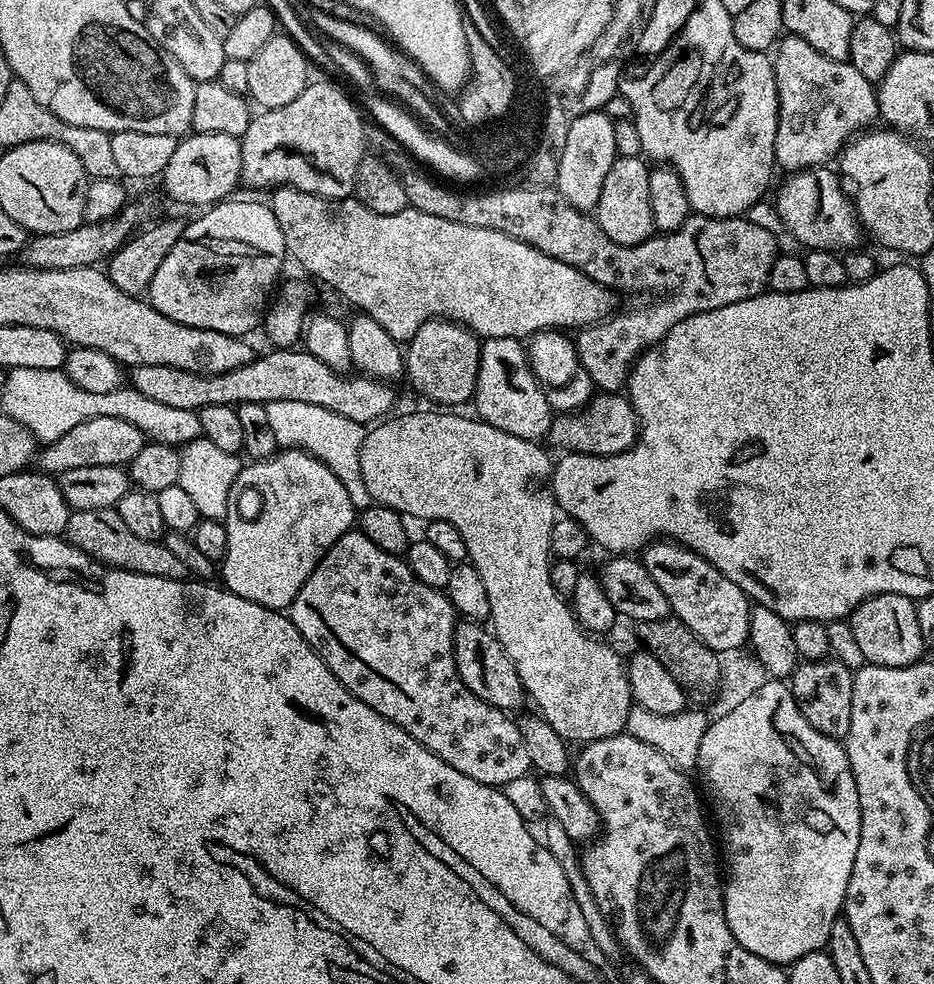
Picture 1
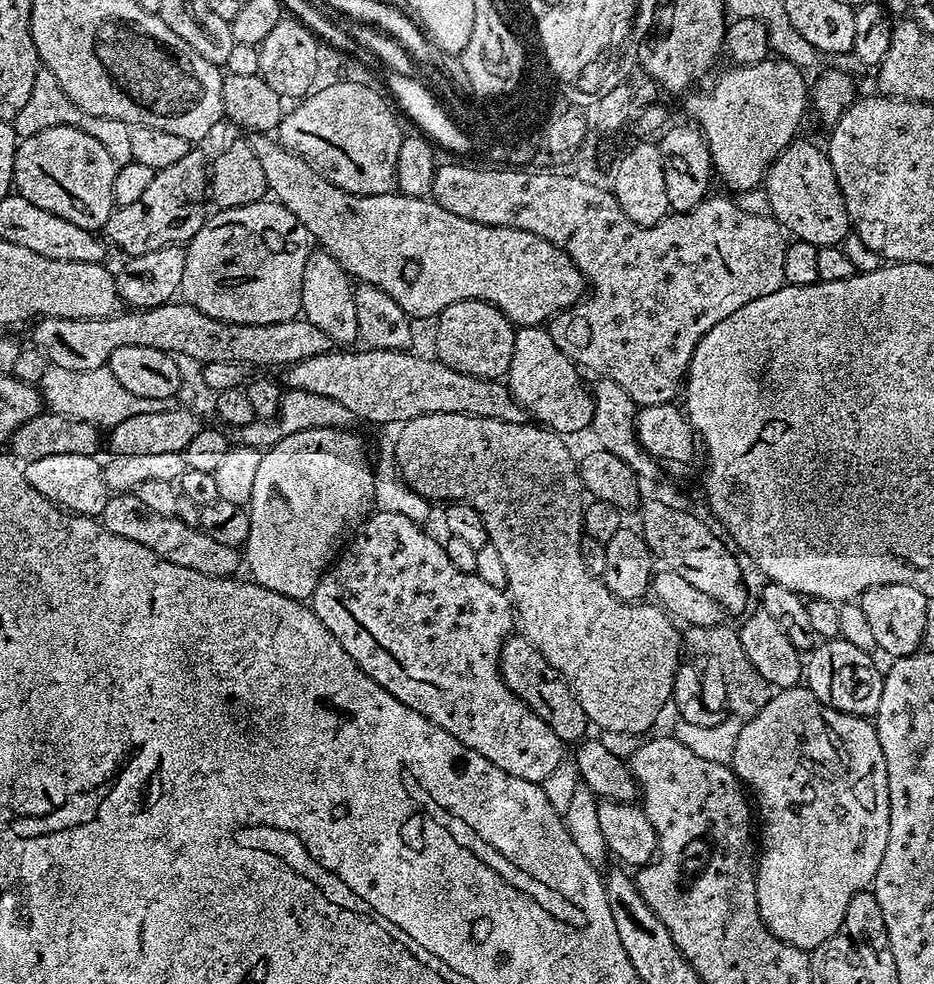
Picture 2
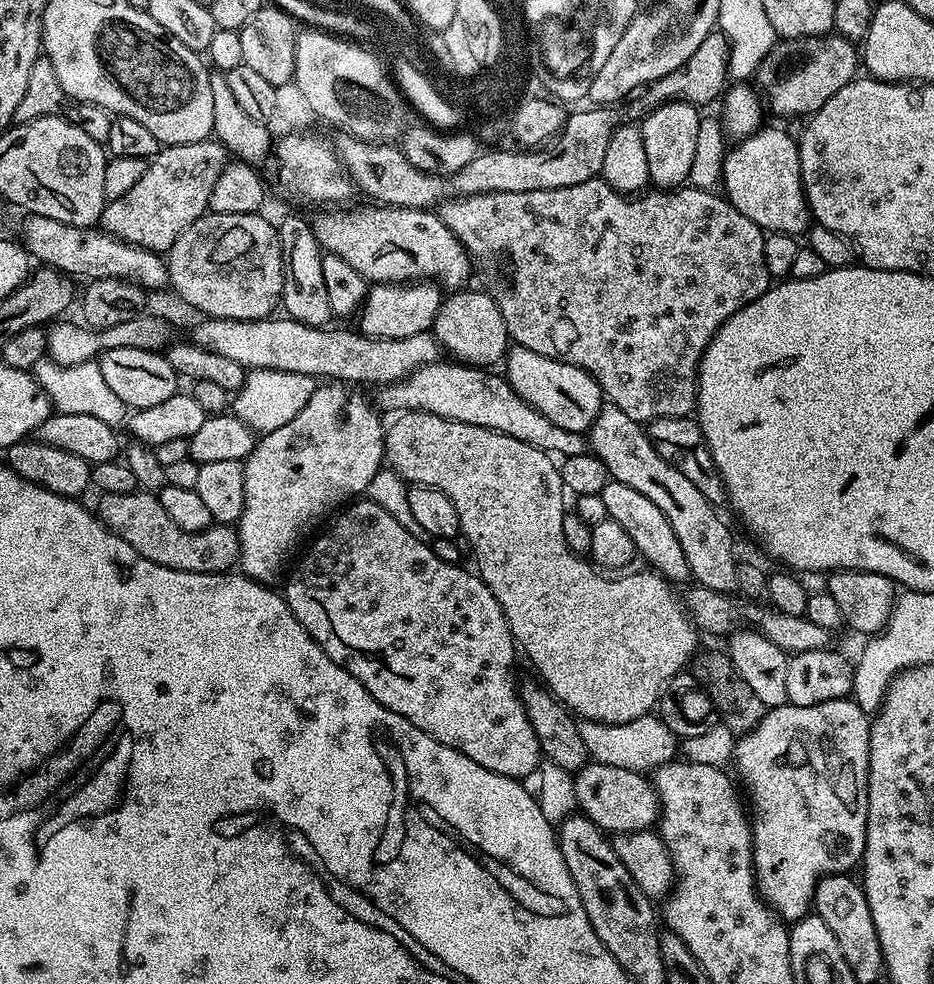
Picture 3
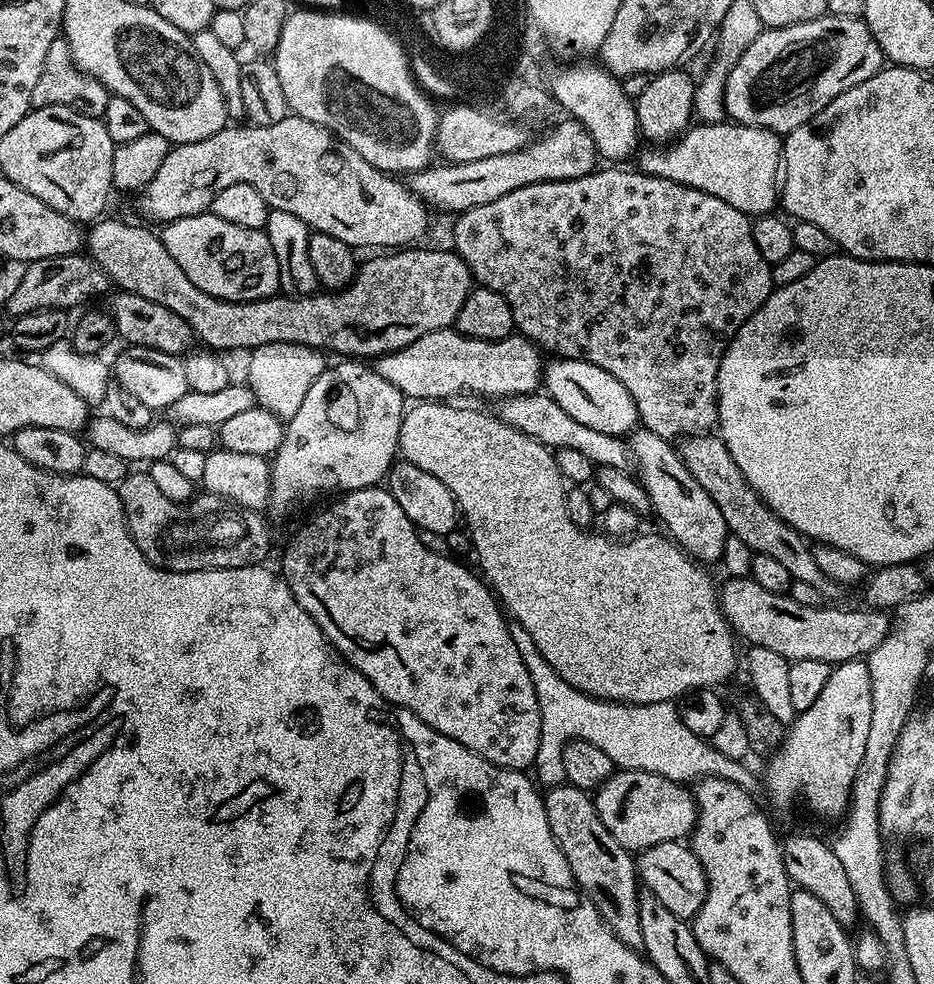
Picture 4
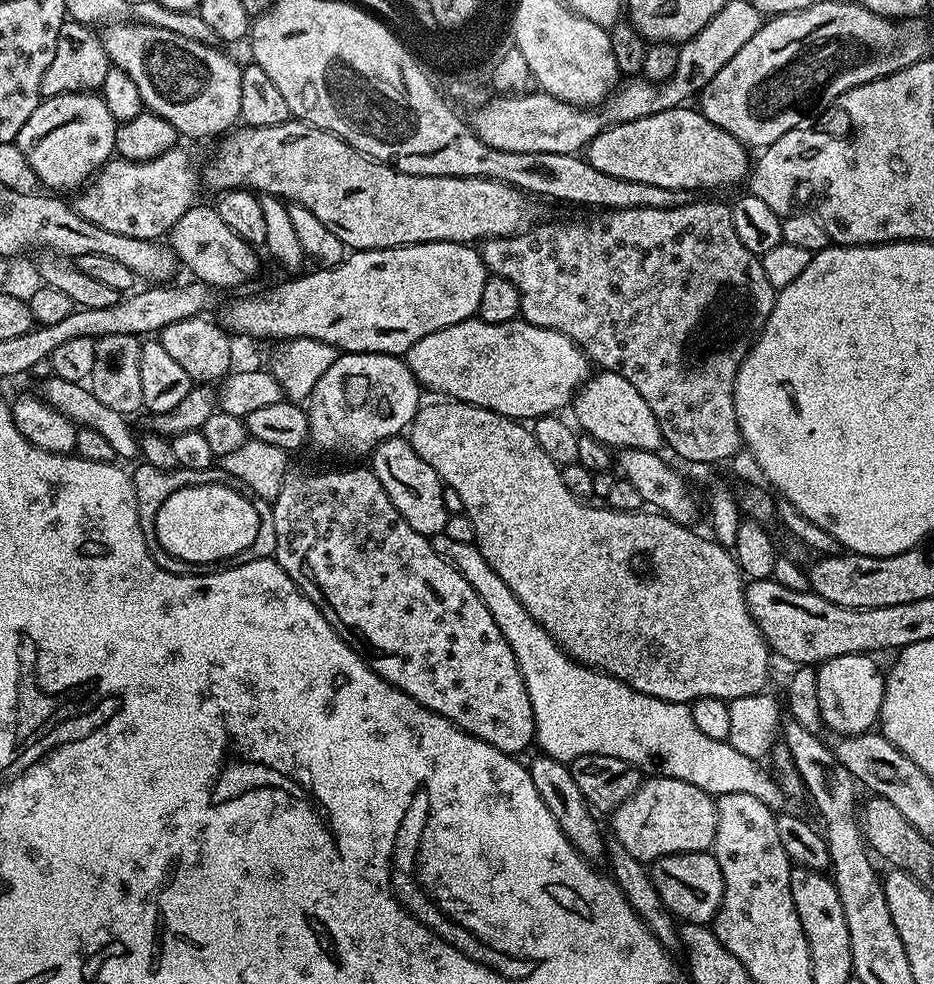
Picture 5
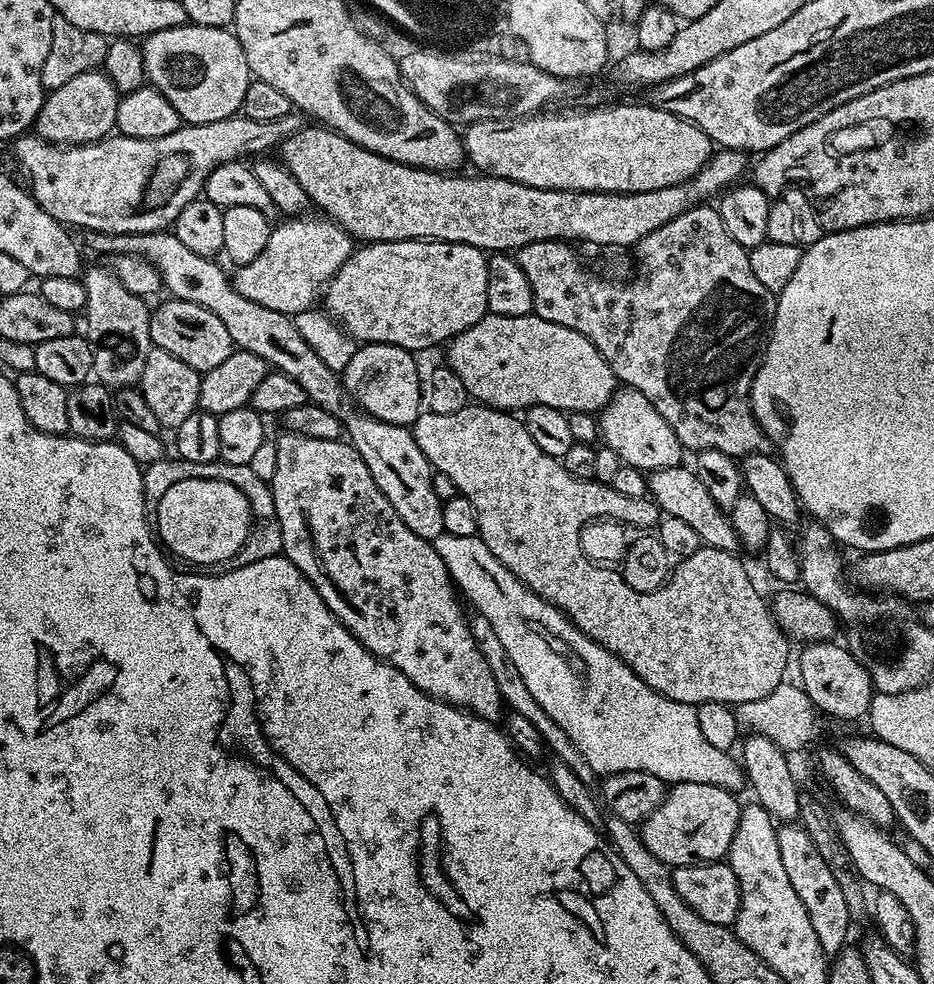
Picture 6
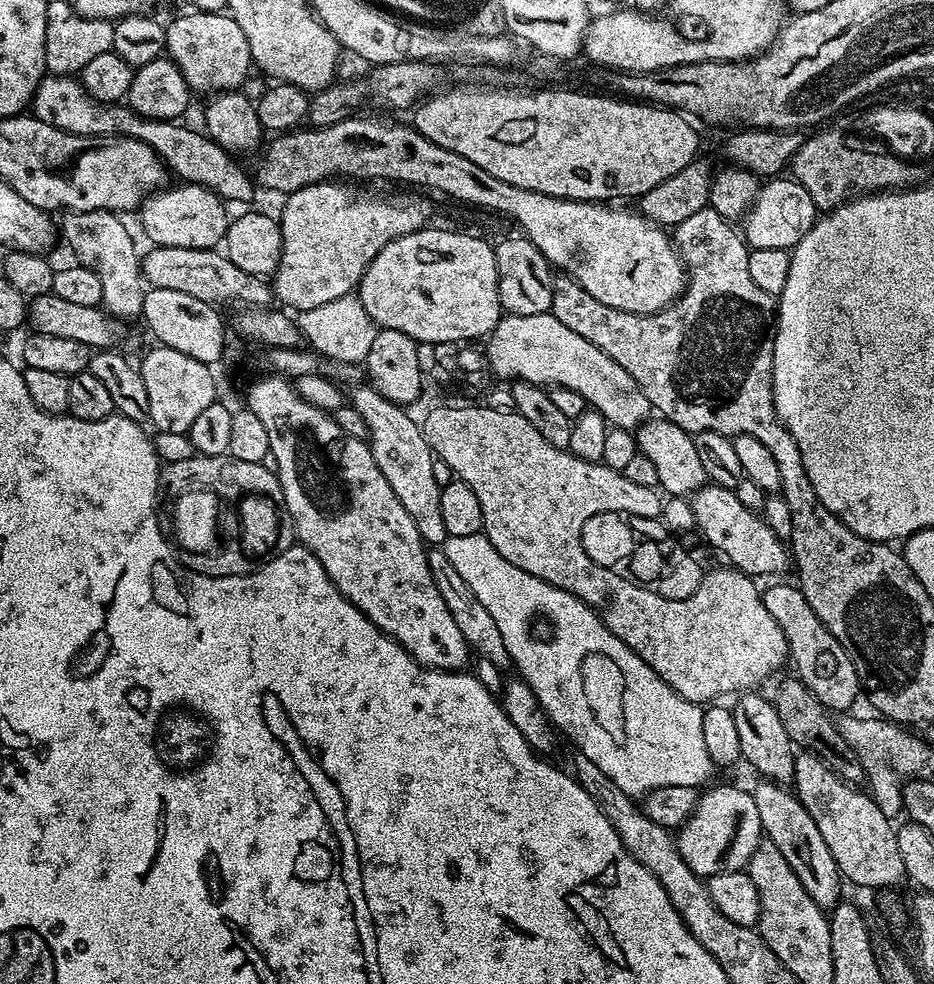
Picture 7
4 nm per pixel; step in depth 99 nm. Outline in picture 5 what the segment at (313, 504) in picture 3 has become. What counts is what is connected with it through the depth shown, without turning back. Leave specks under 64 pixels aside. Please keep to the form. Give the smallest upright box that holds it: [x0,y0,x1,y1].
[306,352,422,457]

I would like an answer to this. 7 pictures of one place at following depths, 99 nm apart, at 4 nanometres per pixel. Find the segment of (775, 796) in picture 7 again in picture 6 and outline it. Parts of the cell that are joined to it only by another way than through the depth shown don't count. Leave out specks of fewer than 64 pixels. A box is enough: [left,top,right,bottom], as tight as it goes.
[776,822,853,958]

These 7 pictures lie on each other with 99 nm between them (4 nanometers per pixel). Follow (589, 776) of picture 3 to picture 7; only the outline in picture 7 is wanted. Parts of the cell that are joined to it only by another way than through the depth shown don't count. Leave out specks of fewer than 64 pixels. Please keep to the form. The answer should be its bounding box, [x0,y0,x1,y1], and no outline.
[674,784,764,878]

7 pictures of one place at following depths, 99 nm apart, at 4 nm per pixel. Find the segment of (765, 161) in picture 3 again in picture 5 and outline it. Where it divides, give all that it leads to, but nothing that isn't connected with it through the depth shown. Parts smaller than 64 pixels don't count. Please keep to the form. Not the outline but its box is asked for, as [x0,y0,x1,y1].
[586,106,750,192]

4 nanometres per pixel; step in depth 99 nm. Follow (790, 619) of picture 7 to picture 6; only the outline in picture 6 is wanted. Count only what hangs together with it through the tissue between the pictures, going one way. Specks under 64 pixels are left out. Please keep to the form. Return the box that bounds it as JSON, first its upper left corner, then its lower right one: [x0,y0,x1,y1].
[799,642,874,720]

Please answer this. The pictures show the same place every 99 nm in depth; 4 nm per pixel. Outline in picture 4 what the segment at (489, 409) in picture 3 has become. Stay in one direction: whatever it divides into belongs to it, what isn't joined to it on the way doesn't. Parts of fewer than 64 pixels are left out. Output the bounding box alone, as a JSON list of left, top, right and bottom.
[494,391,630,469]

